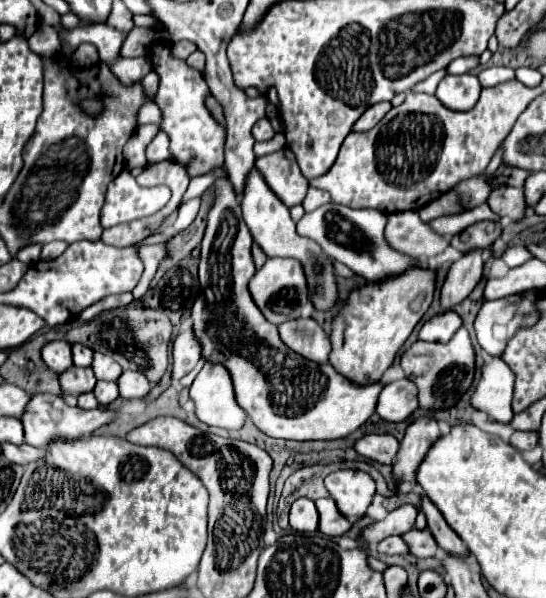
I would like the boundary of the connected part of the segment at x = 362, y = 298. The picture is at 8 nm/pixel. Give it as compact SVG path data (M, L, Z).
M411 265L401 275L353 289L331 323L333 351L329 355L329 363L353 383L365 385L379 381L419 319L429 309L435 293L435 279L437 271L433 267Z

